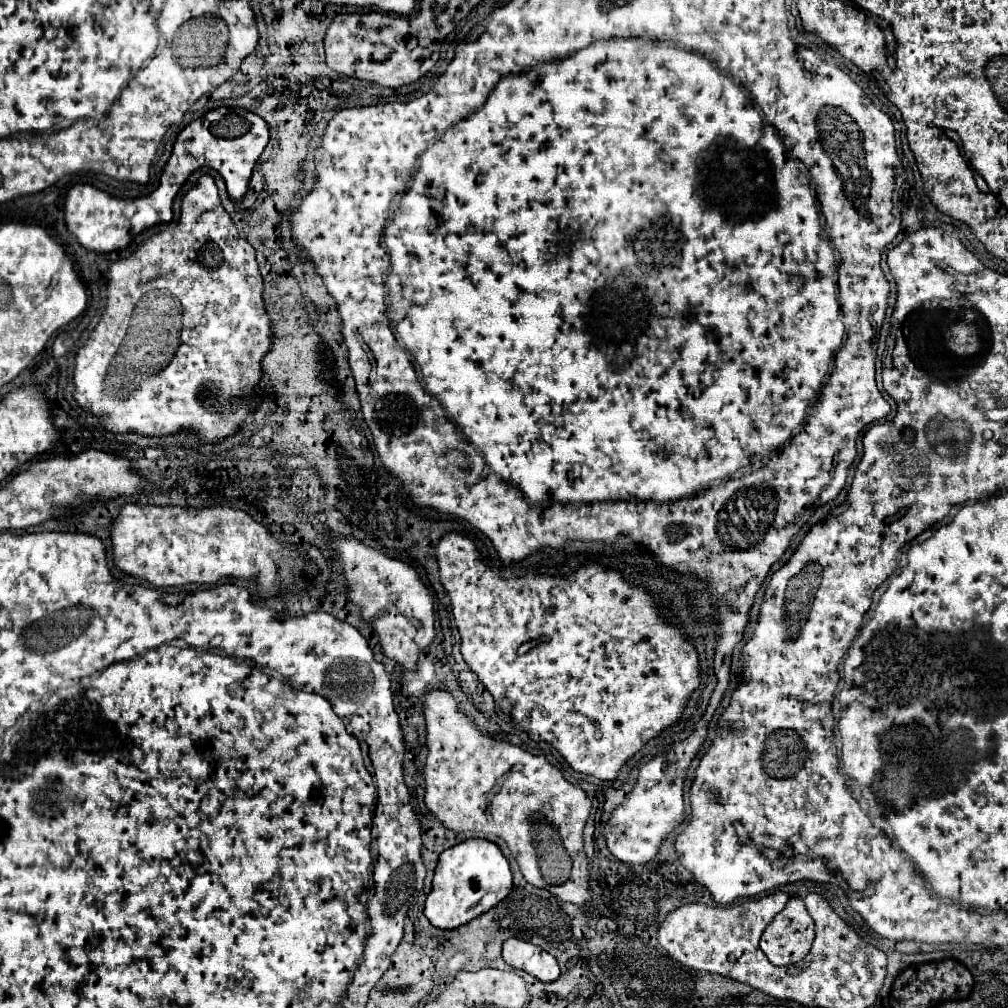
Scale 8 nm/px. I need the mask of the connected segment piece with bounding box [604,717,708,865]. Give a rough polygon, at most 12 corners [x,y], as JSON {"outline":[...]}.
{"outline":[[694,733],[638,769],[604,825],[610,853],[648,863],[682,821]]}

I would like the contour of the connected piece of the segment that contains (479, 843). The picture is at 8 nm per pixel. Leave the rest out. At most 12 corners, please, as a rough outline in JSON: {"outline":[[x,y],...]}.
{"outline":[[466,839],[440,855],[424,915],[456,929],[496,907],[512,871]]}

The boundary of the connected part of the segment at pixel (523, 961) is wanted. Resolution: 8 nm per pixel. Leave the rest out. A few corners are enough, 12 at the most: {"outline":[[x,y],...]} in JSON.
{"outline":[[516,937],[502,957],[544,983],[560,977],[558,961],[542,947]]}

